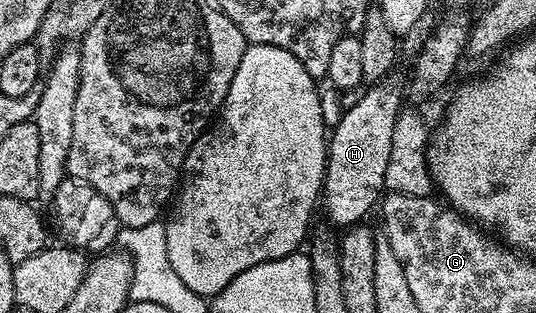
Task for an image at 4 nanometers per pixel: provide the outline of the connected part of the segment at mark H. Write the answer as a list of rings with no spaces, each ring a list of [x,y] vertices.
[[[394,72],[381,81],[372,83],[369,91],[342,116],[337,127],[332,127],[327,142],[323,206],[329,209],[334,227],[348,228],[374,213],[386,193],[385,177],[391,160],[392,133],[397,115],[402,111],[401,89],[405,82]]]

